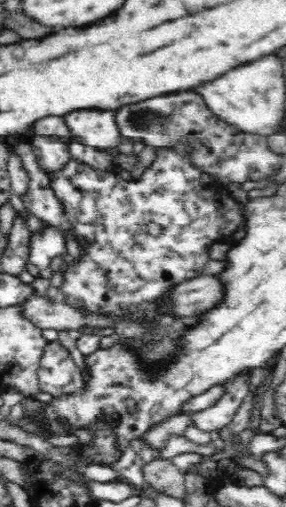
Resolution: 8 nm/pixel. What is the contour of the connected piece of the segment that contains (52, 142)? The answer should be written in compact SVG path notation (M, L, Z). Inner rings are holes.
M33 135L31 139L33 149L37 154L39 166L49 173L60 168L72 155L69 153L68 145L61 137L53 135Z

